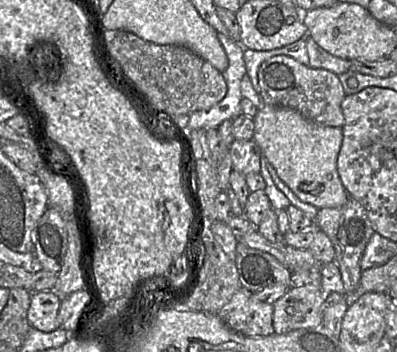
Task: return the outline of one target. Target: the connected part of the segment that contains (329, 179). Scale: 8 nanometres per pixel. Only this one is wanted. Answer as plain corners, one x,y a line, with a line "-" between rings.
265,104
254,121
253,139
280,179
303,202
320,208
344,206
350,196
337,171
337,157
342,145
342,128
319,124
292,108

